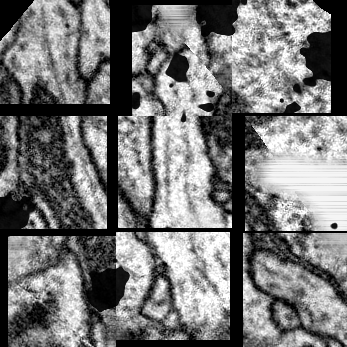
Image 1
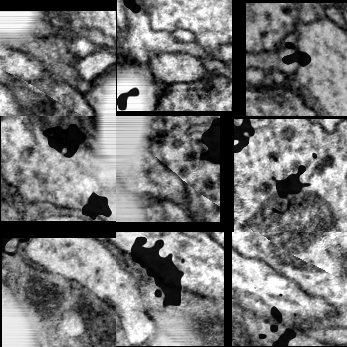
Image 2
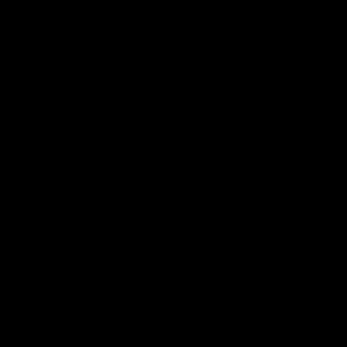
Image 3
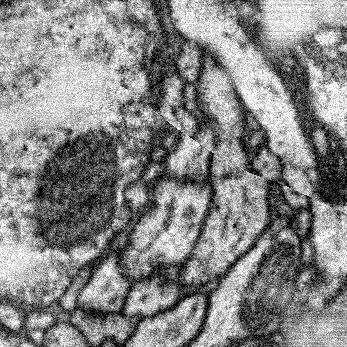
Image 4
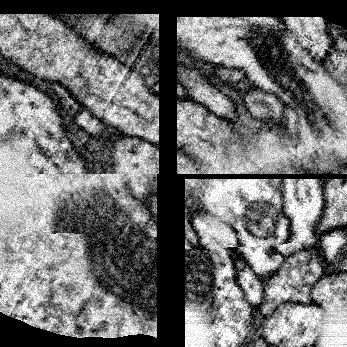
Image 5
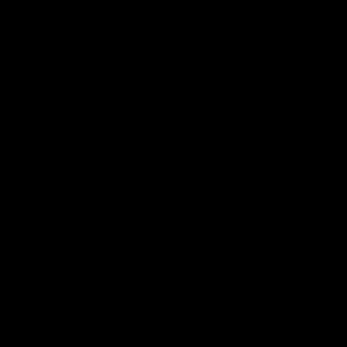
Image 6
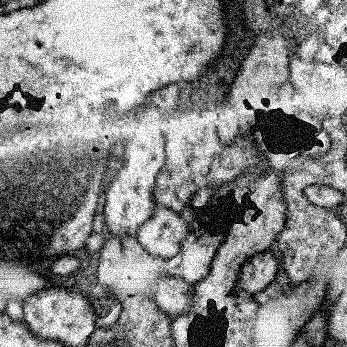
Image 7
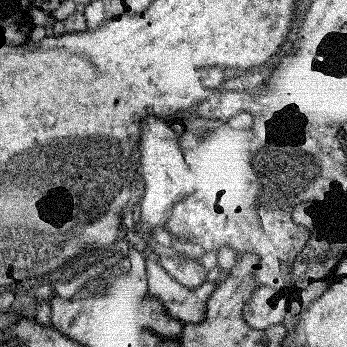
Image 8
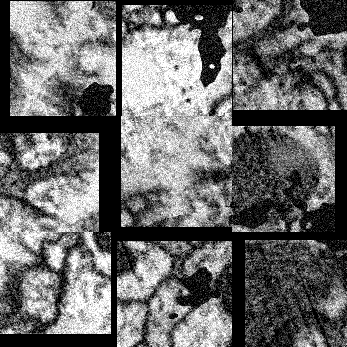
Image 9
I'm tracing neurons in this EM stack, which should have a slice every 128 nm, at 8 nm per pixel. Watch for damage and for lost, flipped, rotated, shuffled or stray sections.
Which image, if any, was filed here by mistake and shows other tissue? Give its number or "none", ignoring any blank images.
2

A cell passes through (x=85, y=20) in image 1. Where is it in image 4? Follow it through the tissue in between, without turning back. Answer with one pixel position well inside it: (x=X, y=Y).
(x=166, y=333)

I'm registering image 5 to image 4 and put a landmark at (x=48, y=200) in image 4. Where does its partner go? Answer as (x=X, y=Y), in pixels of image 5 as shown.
(x=136, y=268)

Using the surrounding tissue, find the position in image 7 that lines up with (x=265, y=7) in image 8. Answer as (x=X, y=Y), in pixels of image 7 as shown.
(x=224, y=21)

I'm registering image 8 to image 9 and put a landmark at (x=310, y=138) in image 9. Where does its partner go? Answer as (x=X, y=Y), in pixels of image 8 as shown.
(x=323, y=139)

